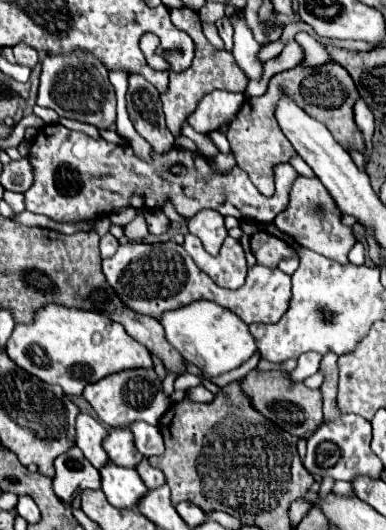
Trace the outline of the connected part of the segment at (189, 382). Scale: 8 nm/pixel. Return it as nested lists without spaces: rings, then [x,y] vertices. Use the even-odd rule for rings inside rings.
[[[183,374],[183,376],[179,376],[177,380],[175,380],[175,390],[187,390],[187,388],[191,388],[191,386],[197,386],[197,384],[201,384],[201,378],[197,378],[197,376],[193,376],[193,374]]]

